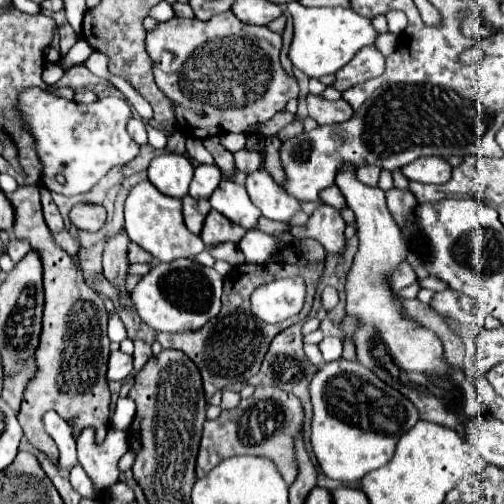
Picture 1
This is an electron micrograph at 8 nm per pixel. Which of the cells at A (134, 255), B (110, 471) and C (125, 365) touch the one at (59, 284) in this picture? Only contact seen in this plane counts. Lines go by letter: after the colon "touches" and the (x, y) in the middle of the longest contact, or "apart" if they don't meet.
A: apart
B: touches (94, 434)
C: touches (107, 367)

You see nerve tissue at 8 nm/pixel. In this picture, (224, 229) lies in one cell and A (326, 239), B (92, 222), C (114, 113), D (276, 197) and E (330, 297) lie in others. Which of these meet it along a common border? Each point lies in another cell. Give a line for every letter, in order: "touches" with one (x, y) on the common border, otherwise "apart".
A: apart
B: apart
C: apart
D: apart
E: apart

